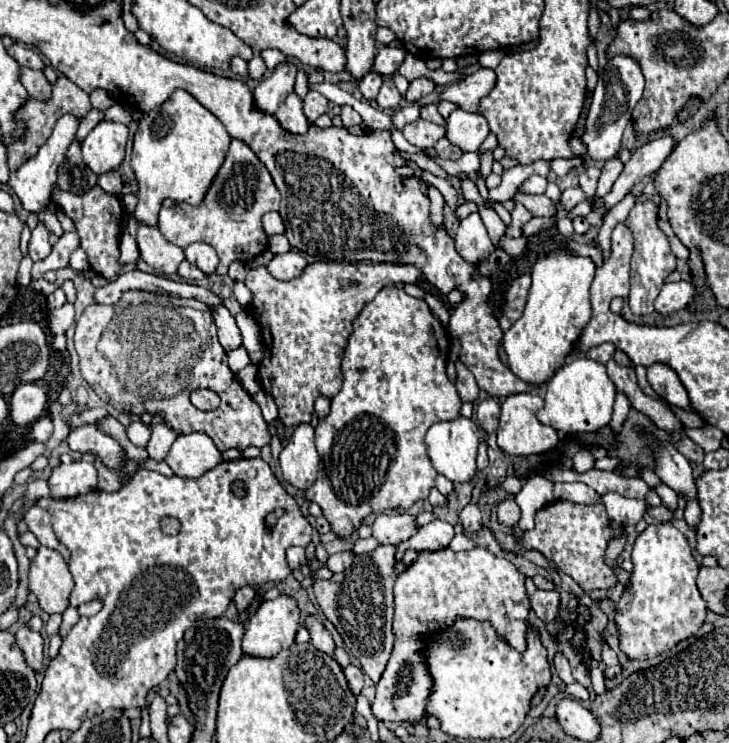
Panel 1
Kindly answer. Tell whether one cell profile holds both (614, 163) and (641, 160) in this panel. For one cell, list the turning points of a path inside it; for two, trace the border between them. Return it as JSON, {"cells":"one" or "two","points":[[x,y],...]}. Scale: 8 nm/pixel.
{"cells":"two","points":[[602,197],[604,195],[607,195],[610,192],[610,189],[614,186],[616,179],[620,176],[620,173],[623,171],[623,164]]}

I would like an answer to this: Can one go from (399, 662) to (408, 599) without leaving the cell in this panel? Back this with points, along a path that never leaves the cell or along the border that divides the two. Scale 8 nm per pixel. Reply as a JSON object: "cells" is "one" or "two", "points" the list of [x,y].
{"cells":"one","points":[[399,645]]}

